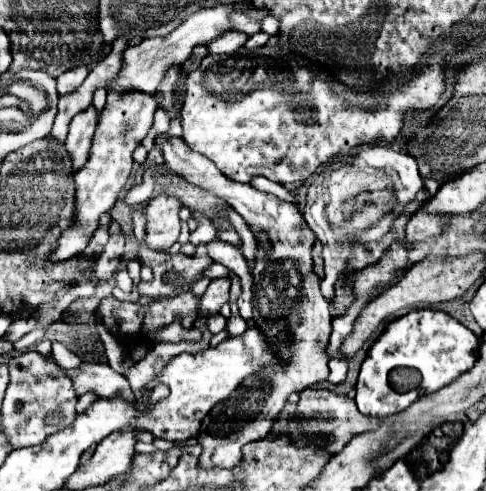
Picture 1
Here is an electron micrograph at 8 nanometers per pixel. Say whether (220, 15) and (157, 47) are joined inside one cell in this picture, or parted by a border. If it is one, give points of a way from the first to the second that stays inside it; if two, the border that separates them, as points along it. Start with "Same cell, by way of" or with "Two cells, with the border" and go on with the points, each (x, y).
Same cell, by way of (188, 29)

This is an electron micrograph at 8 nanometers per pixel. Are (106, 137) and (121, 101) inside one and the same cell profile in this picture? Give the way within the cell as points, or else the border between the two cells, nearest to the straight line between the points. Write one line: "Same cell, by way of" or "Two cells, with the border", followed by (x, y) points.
Same cell, by way of (109, 119)

